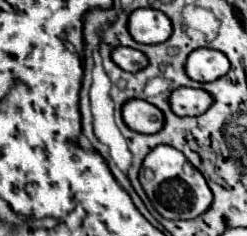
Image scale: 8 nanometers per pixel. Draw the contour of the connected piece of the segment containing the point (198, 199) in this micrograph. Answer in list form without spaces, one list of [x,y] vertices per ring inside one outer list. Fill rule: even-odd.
[[[158,145],[144,157],[138,179],[154,209],[164,219],[194,219],[212,205],[212,191],[206,179],[188,163],[188,159],[178,149],[170,145]]]

